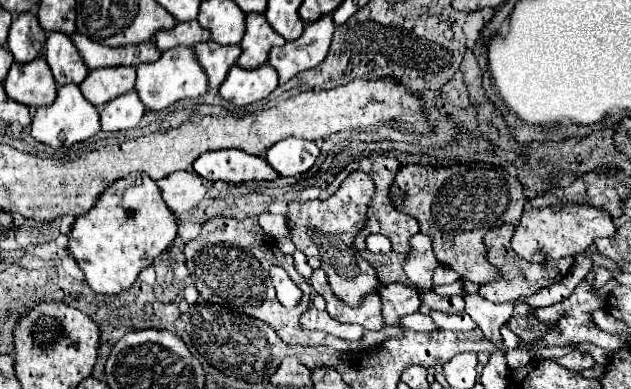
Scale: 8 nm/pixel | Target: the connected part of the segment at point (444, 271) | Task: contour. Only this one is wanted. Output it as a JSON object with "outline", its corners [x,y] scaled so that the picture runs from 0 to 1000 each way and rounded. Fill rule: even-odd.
{"outline":[[[696,681],[696,686],[693,686],[693,697],[686,702],[686,728],[689,728],[689,733],[708,733],[708,728],[721,728],[724,717],[727,717],[727,707],[724,707],[718,692],[705,686],[705,681]]]}

